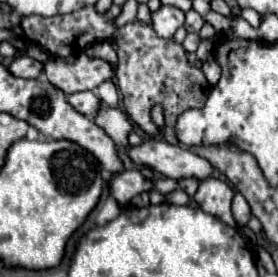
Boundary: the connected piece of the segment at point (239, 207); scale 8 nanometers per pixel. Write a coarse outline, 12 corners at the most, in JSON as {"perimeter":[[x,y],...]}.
{"perimeter":[[240,192],[234,194],[232,214],[238,228],[250,220],[250,206]]}

